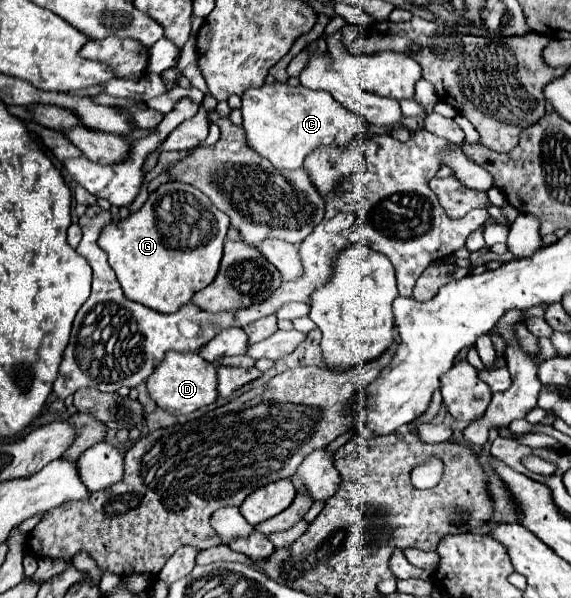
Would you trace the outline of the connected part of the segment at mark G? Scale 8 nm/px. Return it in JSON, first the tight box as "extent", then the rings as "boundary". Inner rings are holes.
{"extent":[99,182,229,314],"boundary":[[[167,182],[151,192],[147,202],[137,212],[105,226],[105,230],[101,230],[99,246],[107,252],[109,266],[115,270],[123,294],[129,300],[163,314],[171,314],[177,312],[179,306],[187,304],[195,292],[215,280],[223,256],[223,238],[227,234],[227,228],[229,216],[217,210],[201,190],[181,182]]]}

